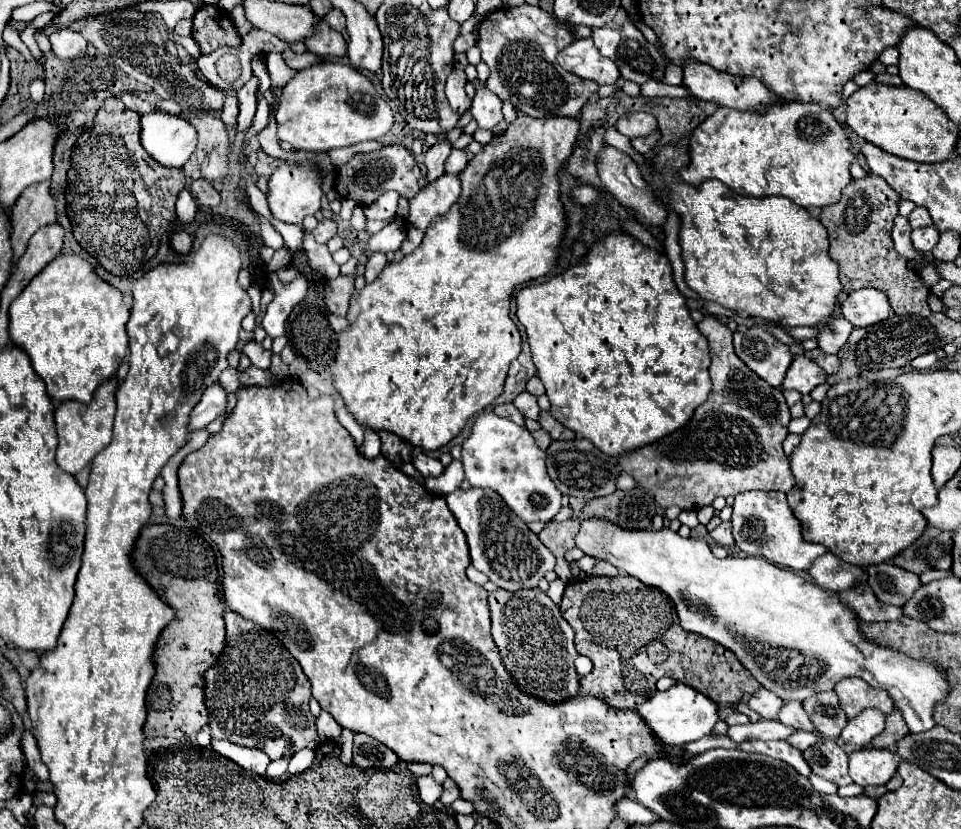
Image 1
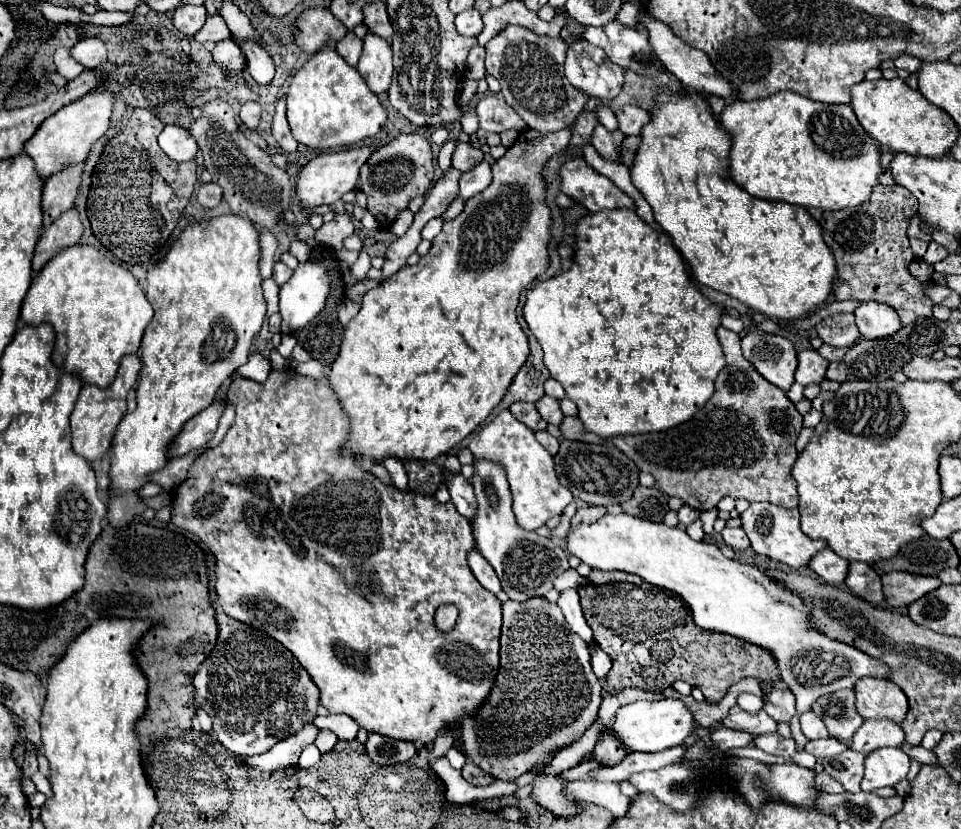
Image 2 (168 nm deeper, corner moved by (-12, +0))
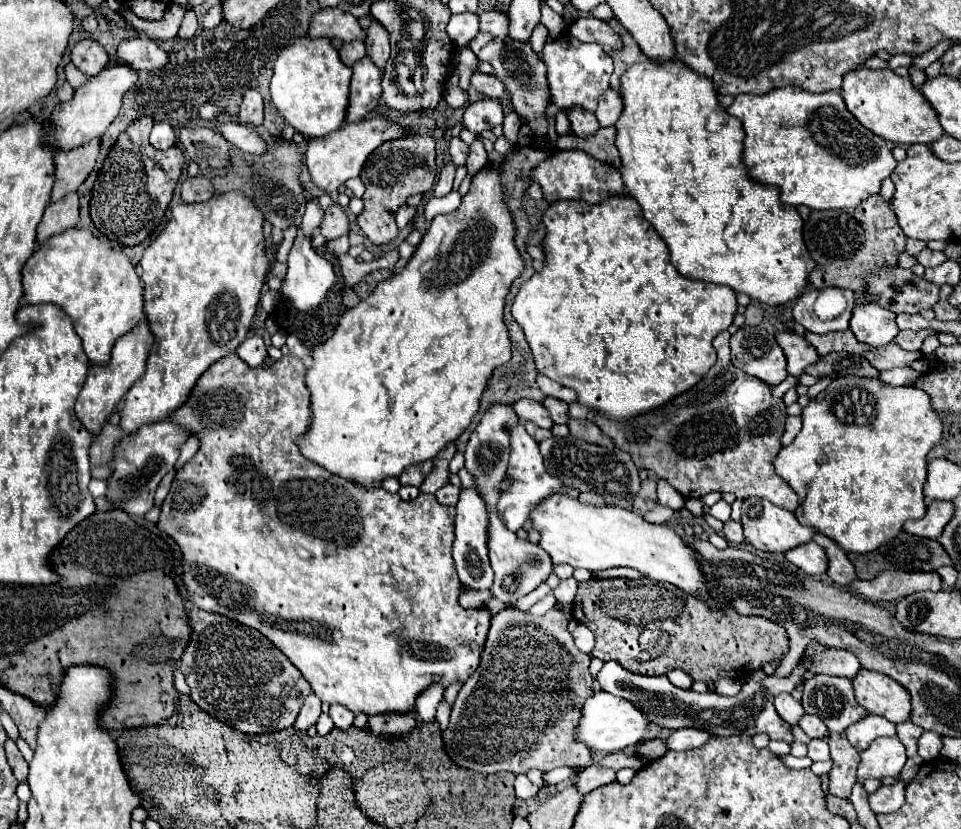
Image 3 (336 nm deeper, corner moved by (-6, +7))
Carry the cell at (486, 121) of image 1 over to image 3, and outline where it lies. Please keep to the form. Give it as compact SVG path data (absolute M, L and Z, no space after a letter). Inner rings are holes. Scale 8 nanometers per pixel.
M477 100L473 104L467 106L465 114L463 114L463 126L467 130L471 130L473 134L481 134L487 128L493 128L497 124L503 122L503 106L497 100Z

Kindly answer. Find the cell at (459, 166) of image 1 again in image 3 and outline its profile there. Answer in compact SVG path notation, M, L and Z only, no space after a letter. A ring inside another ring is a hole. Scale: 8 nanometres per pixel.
M451 138L449 152L451 152L451 160L453 160L453 164L455 164L455 166L461 166L461 164L465 164L465 160L467 160L469 146L467 146L461 138Z

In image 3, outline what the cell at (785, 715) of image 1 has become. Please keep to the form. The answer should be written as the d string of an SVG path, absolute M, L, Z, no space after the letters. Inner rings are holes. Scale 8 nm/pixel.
M805 714L801 720L799 720L799 726L803 728L803 732L811 738L823 738L827 734L827 726L817 718L817 716L809 716Z

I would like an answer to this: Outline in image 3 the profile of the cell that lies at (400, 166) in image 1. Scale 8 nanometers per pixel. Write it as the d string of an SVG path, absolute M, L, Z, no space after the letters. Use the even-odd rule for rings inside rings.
M411 134L403 140L391 140L389 144L381 144L381 148L377 148L373 156L369 156L361 172L361 180L367 190L363 194L363 212L357 216L357 224L373 244L389 244L399 234L395 214L409 196L433 190L435 176L439 174L435 158L435 140L421 134Z

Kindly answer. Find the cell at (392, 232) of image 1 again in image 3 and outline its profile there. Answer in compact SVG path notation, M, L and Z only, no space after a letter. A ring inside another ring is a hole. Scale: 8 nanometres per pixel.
M451 190L447 196L443 198L431 198L427 204L425 204L425 218L427 220L433 220L437 214L447 214L447 212L453 212L461 202L461 194L457 190Z

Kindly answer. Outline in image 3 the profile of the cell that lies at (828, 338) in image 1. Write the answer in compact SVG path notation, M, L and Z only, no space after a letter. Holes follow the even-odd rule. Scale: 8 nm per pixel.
M809 290L809 292L803 292L797 300L797 304L793 306L793 318L795 322L799 322L801 326L805 326L805 330L809 332L815 332L815 334L827 334L827 332L833 332L833 330L847 330L849 328L849 318L851 318L851 310L855 306L855 294L845 290L845 298L847 298L847 310L835 318L835 320L827 320L827 322L821 322L815 312L813 312L813 302L817 300L819 296L819 290Z

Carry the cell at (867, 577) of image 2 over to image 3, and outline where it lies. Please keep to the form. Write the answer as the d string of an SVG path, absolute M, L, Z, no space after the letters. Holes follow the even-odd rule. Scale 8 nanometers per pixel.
M819 532L813 536L813 540L815 540L817 544L821 544L821 548L823 548L825 554L827 554L827 560L829 560L827 576L829 576L835 584L841 584L841 586L851 584L851 582L857 578L857 574L855 574L853 564L851 564L849 558L847 558L847 554L843 552L843 548L837 546L837 544L835 544L833 540L829 540L827 536L819 534Z

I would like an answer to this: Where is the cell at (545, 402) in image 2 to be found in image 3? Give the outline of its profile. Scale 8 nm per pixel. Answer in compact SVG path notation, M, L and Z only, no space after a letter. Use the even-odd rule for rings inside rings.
M547 398L547 400L543 402L543 406L551 412L555 424L567 424L567 422L571 420L571 416L569 416L569 406L567 406L565 402L561 402L561 400L557 400L557 398Z

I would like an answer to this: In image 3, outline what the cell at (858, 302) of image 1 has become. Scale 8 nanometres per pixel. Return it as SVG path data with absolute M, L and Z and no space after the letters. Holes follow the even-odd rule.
M877 304L855 306L851 318L851 332L859 342L865 342L875 348L883 348L895 340L899 328L895 324L895 314L877 308Z

